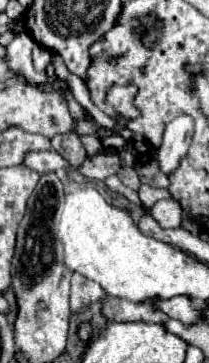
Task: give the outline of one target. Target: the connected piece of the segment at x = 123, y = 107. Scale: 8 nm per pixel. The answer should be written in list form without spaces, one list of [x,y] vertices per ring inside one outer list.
[[[113,86],[107,94],[109,104],[113,104],[113,108],[121,114],[121,124],[125,124],[125,120],[139,116],[139,110],[131,104],[135,92],[137,92],[135,86]]]

